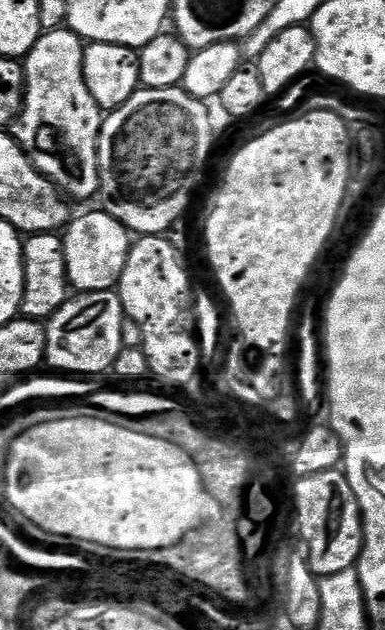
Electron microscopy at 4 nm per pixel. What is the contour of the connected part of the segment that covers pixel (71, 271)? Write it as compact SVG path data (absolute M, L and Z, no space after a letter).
M97 211L84 213L81 217L73 216L63 230L64 254L66 255L66 275L69 286L76 293L93 293L94 291L115 290L122 279L122 271L126 271L126 259L132 250L133 234L114 215Z

